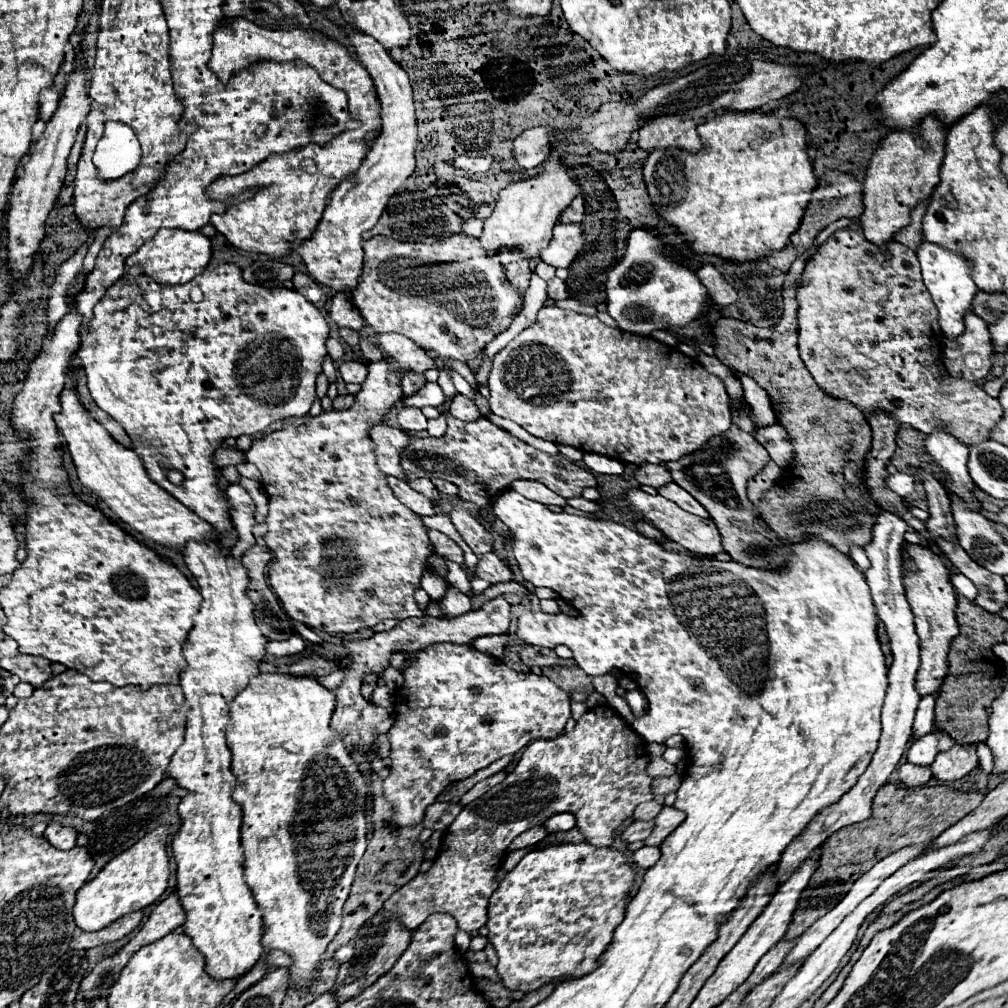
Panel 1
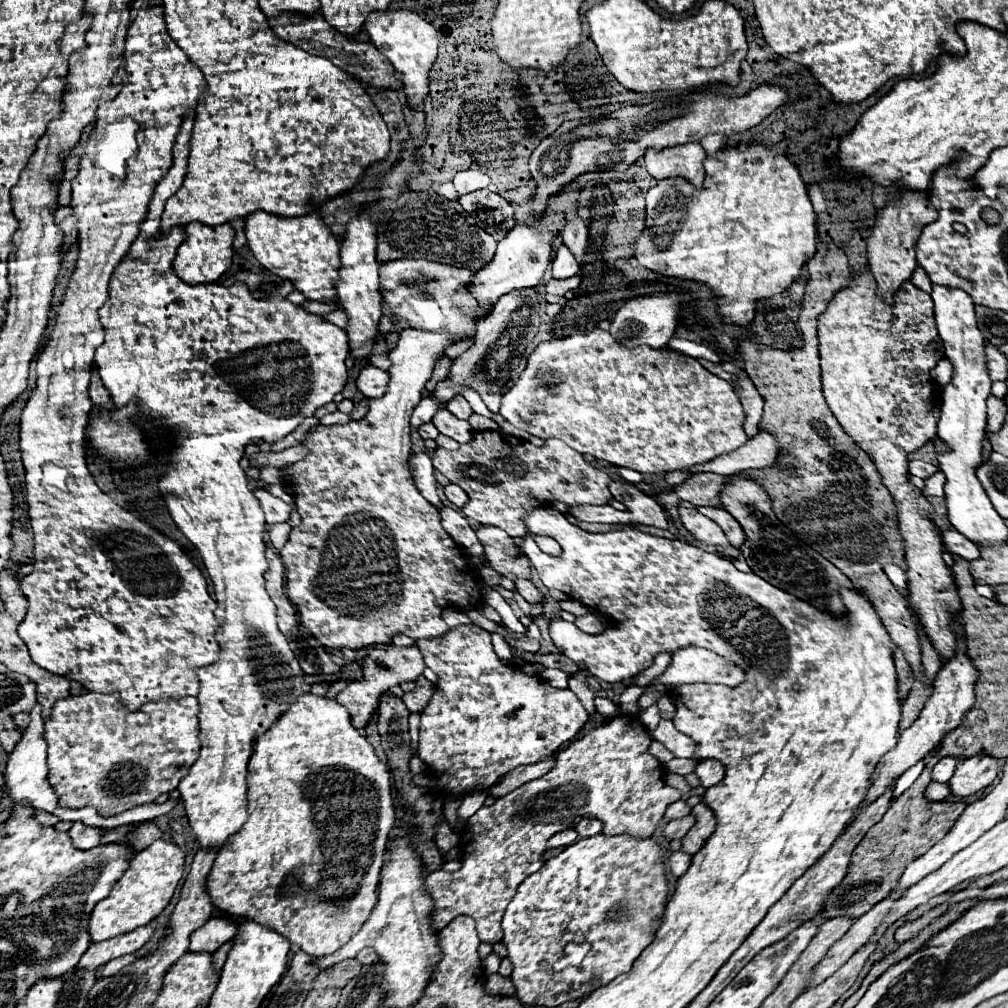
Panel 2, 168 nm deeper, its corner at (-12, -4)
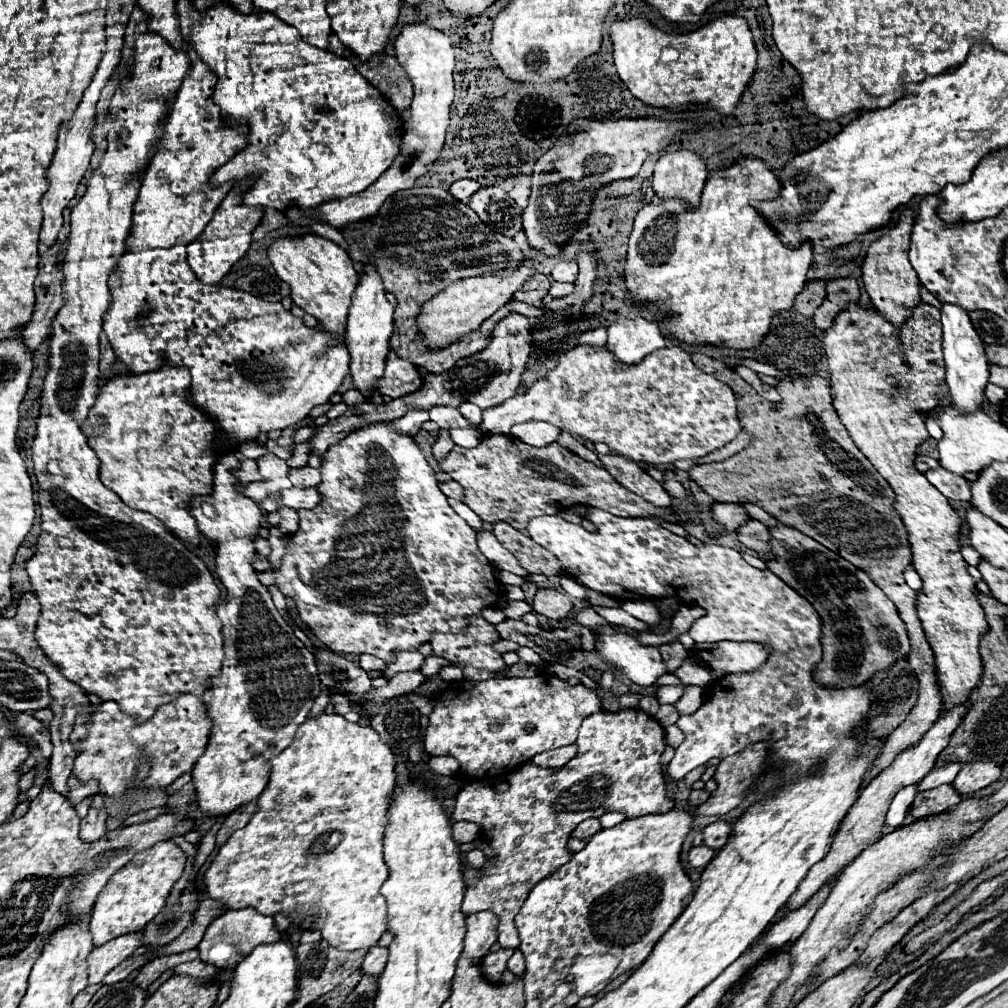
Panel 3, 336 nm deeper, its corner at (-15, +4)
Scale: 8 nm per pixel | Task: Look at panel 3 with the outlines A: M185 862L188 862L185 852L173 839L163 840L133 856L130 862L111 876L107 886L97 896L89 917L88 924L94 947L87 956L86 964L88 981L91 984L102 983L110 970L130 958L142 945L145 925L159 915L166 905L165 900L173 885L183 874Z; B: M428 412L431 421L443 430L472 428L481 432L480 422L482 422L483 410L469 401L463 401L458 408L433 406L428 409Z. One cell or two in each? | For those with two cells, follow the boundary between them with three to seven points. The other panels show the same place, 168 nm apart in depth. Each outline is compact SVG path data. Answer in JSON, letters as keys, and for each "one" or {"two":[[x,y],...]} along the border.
{"A":{"two":[[142,931],[137,930],[116,935],[112,939],[94,946]]},"B":{"two":[[458,408],[458,411],[469,422],[479,425]]}}

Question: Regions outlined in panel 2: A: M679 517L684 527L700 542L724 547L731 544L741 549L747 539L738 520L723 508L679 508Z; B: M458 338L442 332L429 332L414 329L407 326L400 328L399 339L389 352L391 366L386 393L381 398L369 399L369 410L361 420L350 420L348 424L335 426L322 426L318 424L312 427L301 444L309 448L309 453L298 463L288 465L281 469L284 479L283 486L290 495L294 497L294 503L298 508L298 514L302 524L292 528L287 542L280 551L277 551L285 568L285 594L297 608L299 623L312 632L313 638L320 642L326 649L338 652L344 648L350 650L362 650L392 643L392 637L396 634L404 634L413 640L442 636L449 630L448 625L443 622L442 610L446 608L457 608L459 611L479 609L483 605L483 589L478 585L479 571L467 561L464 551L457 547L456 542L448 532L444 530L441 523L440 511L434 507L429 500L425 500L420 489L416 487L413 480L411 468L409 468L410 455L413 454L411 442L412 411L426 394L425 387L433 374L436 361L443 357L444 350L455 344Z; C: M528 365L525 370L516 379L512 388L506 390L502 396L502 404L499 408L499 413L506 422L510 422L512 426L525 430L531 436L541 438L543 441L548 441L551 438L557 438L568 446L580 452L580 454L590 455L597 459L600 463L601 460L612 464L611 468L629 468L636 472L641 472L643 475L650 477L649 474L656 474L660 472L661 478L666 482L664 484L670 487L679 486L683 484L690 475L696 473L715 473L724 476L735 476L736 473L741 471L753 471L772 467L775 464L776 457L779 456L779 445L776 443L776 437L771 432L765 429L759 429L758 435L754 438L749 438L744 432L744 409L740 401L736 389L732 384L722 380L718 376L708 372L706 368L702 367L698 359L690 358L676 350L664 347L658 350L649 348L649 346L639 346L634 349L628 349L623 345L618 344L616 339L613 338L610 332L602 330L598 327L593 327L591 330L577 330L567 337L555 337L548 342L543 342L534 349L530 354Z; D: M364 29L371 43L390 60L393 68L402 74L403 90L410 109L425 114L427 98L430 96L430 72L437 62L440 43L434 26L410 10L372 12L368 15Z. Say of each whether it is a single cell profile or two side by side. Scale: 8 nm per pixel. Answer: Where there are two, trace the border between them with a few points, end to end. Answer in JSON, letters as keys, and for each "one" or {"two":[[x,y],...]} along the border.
{"A":{"two":[[696,509],[709,517],[723,531],[729,543]]},"B":"one","C":{"two":[[748,440],[736,449],[707,461],[661,474]]},"D":"one"}

